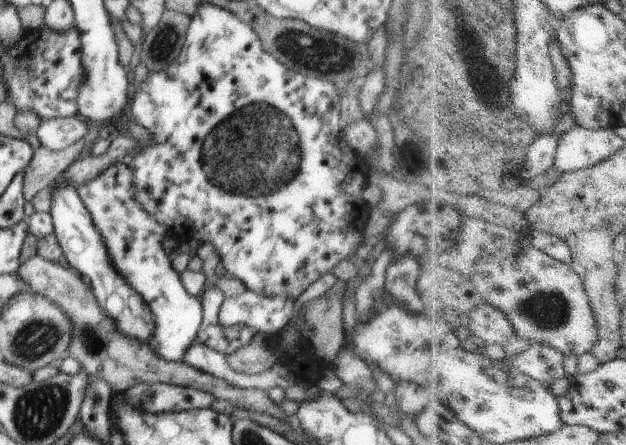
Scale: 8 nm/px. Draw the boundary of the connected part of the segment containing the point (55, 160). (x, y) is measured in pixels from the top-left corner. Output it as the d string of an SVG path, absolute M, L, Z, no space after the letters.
M90 127L88 134L61 151L51 151L44 147L35 150L30 164L24 171L24 188L22 196L27 202L32 200L38 192L49 187L58 180L59 176L89 147L98 136L98 129Z

